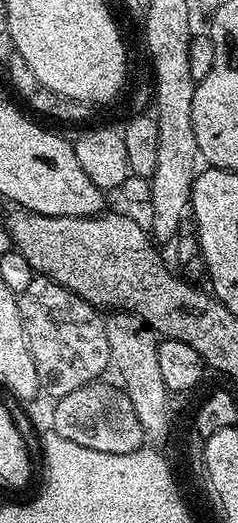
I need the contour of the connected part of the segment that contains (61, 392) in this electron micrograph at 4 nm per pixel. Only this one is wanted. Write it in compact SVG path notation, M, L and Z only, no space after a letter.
M37 275L34 281L30 281L28 288L22 289L18 302L22 329L26 333L26 345L30 349L30 357L34 357L40 389L45 396L52 395L53 400L66 397L66 393L74 393L74 389L82 385L97 382L103 376L100 374L109 370L111 355L104 336L105 316L97 308L85 303L82 297L78 297L78 293L58 285L45 275Z

